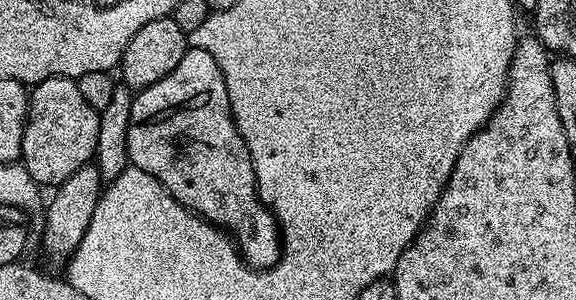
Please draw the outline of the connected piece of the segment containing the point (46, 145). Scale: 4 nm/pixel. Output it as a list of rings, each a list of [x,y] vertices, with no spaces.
[[[54,76],[34,85],[27,102],[27,121],[21,142],[21,163],[40,186],[64,184],[81,166],[92,163],[97,150],[99,113],[85,102],[78,79]]]

